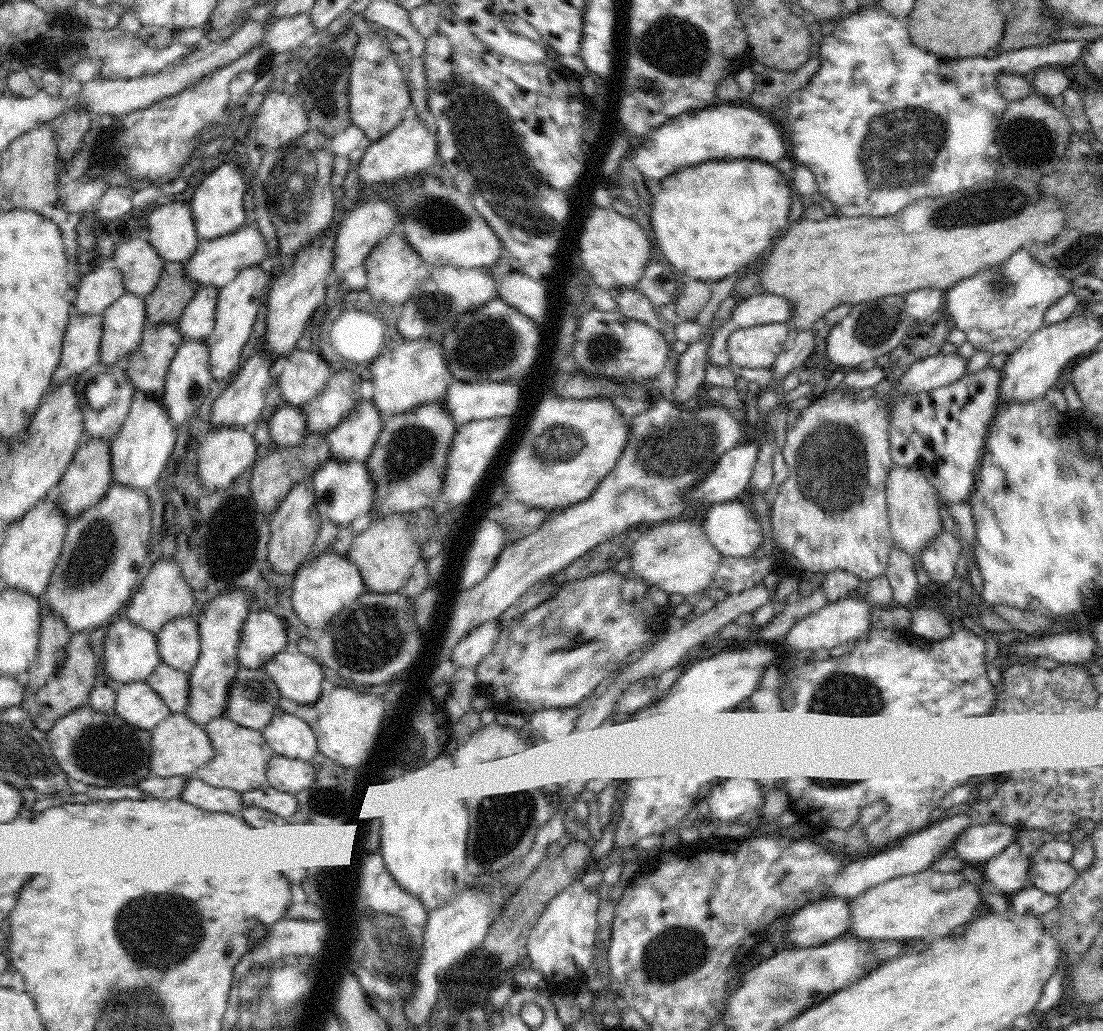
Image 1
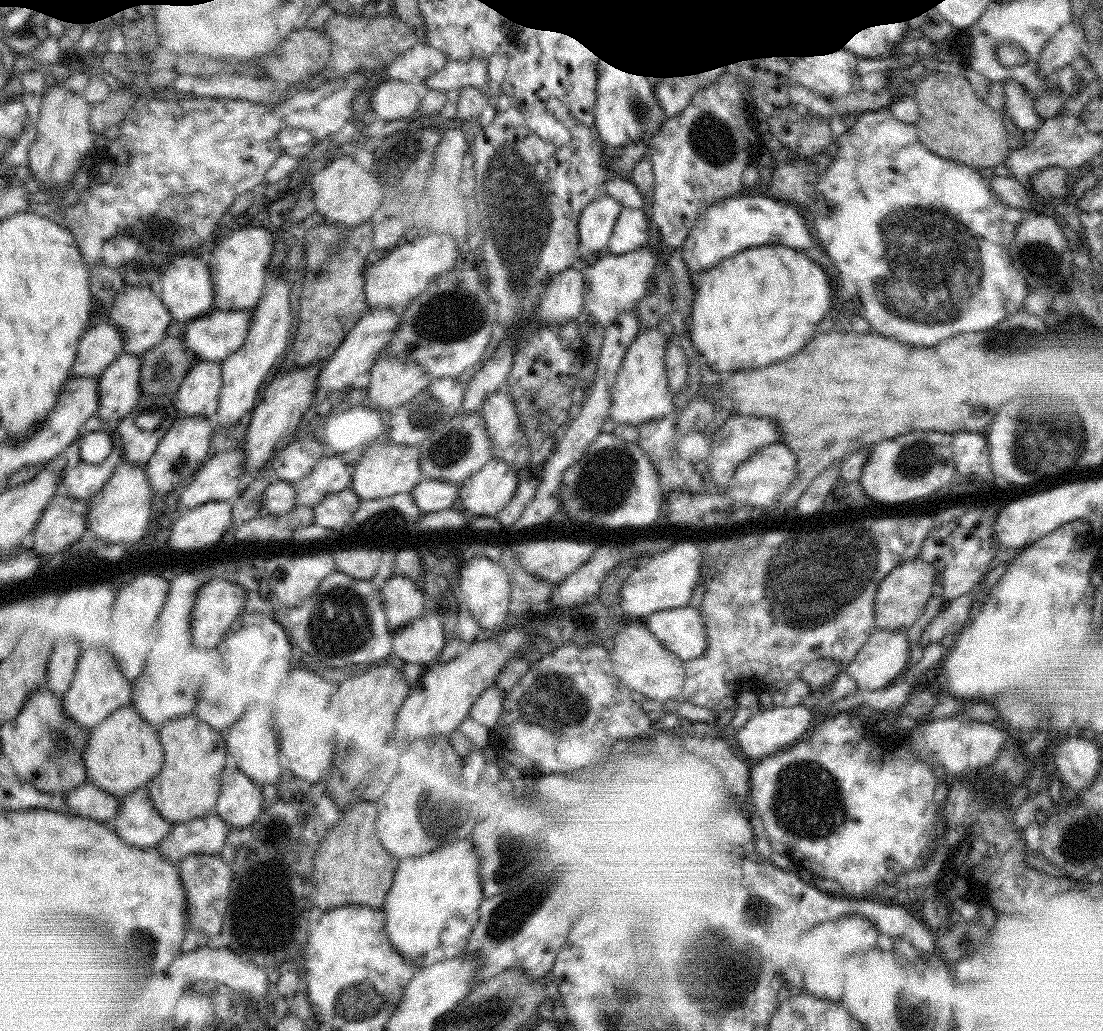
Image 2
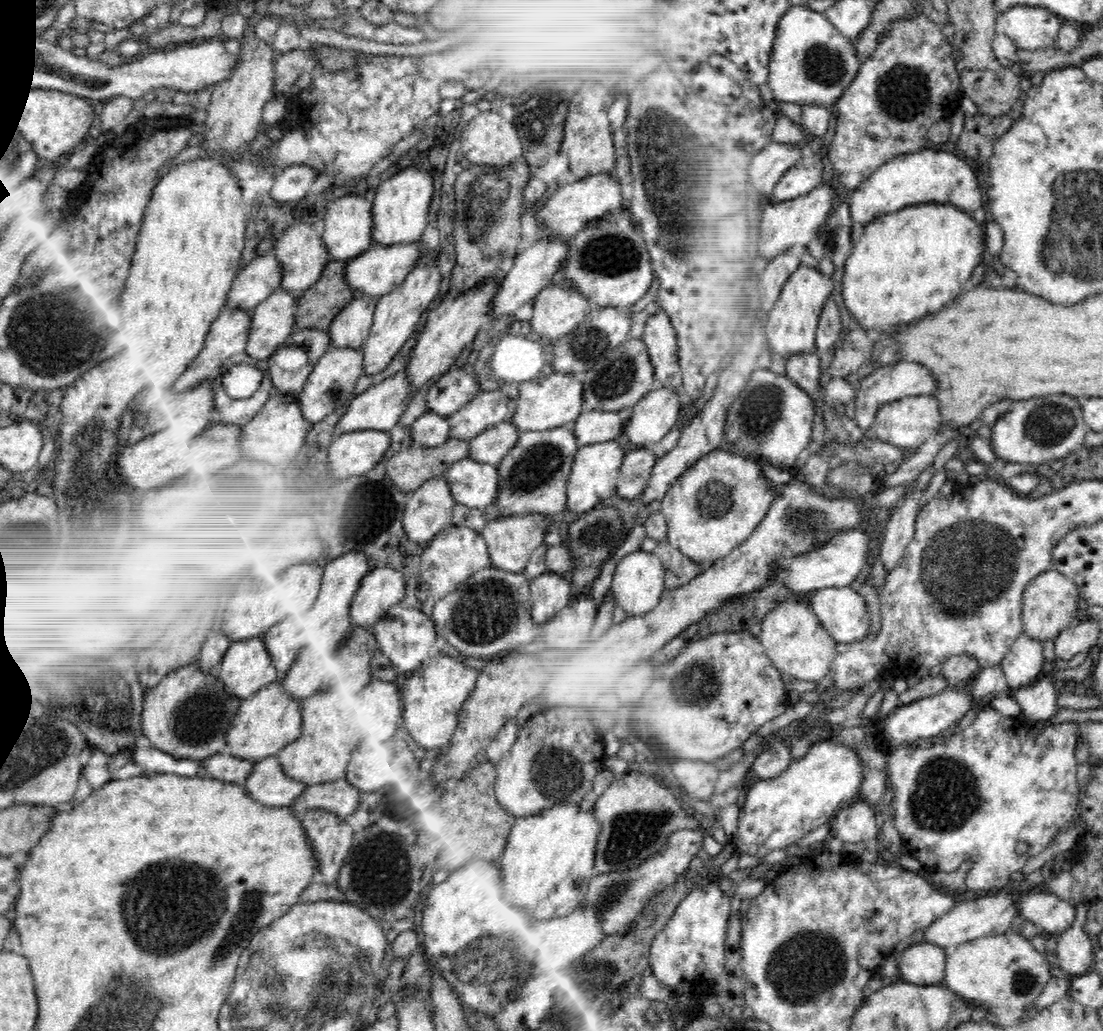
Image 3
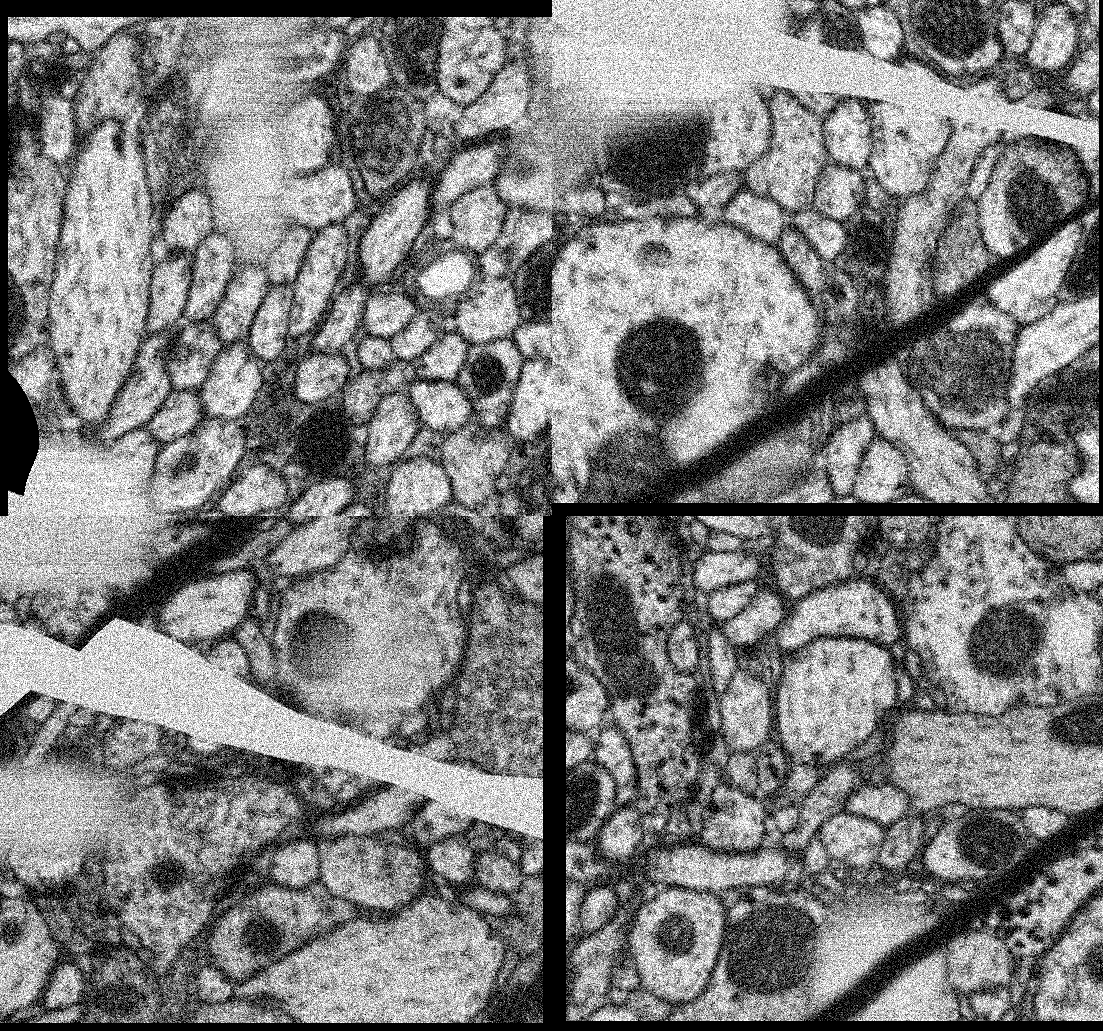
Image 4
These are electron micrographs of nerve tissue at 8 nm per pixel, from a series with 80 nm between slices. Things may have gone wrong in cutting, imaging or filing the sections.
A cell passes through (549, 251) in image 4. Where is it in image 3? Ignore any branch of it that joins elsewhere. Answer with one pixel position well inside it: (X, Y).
(624, 378)

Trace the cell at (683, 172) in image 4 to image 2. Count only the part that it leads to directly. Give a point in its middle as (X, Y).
(47, 750)

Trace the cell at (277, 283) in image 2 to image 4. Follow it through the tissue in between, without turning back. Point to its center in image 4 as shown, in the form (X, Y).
(326, 260)

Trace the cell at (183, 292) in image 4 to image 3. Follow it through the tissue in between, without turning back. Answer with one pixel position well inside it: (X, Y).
(229, 338)

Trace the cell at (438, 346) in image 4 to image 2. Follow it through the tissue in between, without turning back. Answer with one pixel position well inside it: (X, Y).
(337, 510)

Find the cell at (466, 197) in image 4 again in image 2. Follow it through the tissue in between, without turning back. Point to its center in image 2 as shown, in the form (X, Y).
(392, 383)

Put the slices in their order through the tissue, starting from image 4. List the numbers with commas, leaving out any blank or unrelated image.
4, 1, 3, 2

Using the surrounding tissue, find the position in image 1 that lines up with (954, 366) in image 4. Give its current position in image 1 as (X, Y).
(383, 943)

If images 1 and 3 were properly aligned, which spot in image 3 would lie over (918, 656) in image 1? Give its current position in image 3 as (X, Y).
(1019, 738)

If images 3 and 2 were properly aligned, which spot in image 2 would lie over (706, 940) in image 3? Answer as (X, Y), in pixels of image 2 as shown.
(618, 941)

